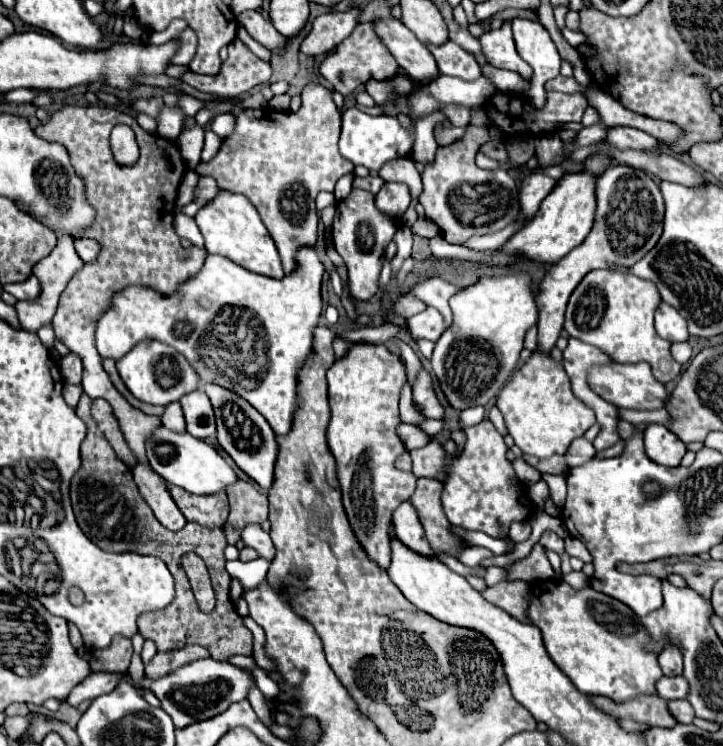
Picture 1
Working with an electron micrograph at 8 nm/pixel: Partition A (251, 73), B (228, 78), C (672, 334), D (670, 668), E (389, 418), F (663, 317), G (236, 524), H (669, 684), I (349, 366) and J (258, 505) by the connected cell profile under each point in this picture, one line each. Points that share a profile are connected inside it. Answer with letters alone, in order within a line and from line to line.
A B
C F
D
E I
G J
H

